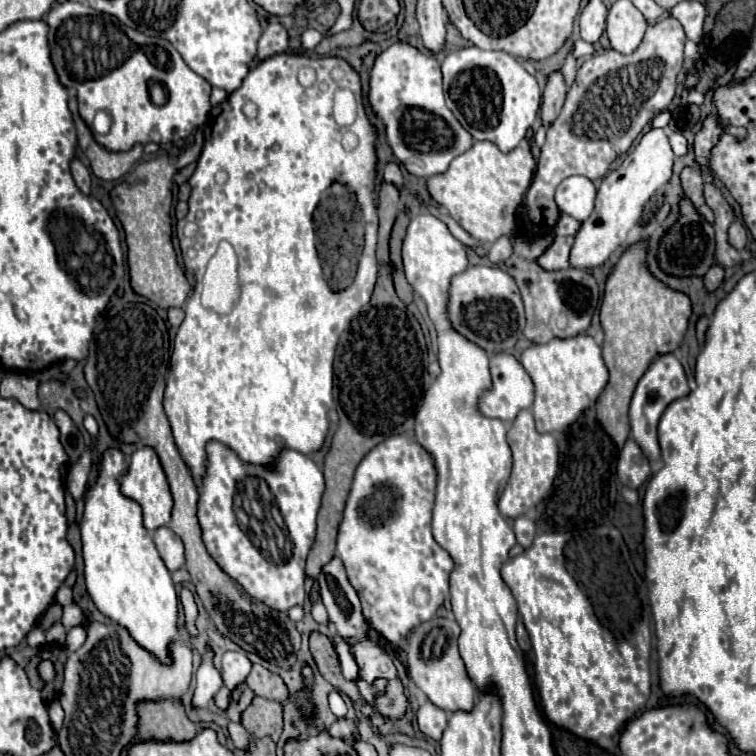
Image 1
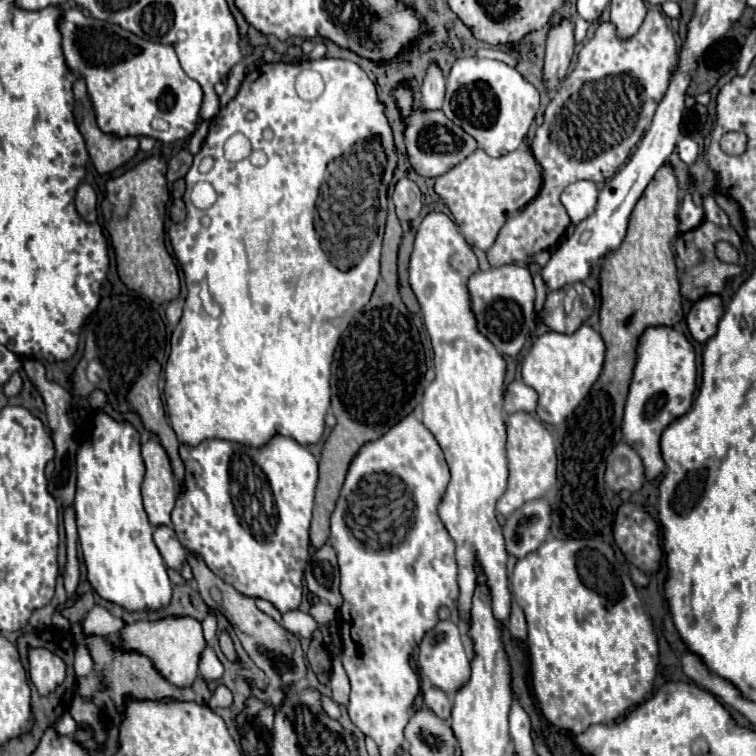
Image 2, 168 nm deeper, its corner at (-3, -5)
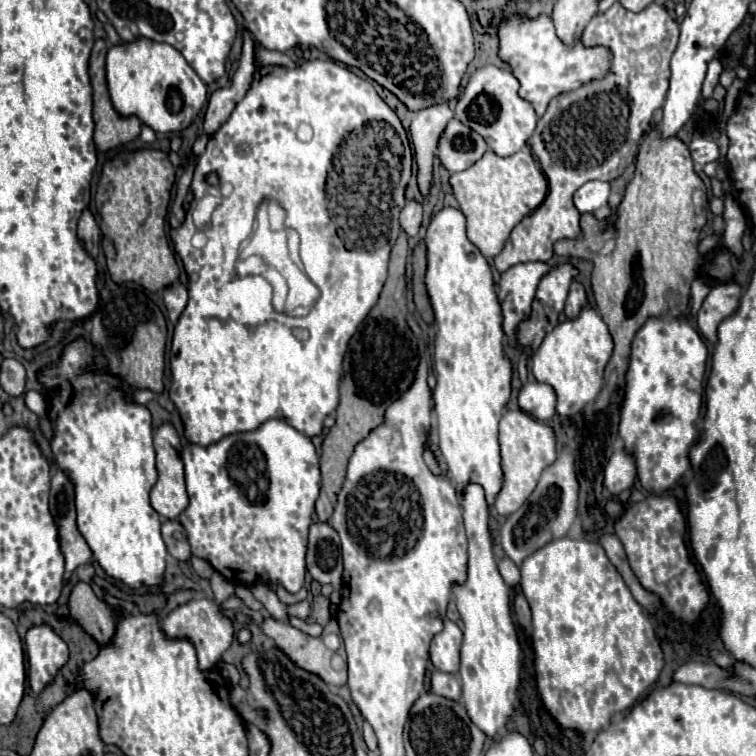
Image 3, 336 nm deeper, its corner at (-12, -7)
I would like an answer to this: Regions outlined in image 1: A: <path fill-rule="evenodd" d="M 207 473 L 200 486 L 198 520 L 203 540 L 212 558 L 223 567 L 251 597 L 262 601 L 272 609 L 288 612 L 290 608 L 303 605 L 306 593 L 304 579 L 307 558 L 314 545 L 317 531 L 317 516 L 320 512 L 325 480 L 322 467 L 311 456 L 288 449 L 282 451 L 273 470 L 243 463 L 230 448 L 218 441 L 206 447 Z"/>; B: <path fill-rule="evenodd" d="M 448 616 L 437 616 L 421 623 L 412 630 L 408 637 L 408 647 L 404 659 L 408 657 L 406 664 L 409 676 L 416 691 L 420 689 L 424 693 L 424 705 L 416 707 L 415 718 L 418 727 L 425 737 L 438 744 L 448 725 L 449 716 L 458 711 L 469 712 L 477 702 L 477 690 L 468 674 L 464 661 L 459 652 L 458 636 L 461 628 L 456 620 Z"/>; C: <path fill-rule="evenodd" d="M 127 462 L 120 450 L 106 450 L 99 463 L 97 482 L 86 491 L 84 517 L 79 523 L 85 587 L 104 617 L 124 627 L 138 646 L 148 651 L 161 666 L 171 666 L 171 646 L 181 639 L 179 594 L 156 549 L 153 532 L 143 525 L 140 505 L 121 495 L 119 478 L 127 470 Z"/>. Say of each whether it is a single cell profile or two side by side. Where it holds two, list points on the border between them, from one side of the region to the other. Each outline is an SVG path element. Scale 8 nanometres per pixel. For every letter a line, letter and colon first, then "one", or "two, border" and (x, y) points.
A: one
B: two, border (424, 699), (428, 699), (449, 715)
C: one

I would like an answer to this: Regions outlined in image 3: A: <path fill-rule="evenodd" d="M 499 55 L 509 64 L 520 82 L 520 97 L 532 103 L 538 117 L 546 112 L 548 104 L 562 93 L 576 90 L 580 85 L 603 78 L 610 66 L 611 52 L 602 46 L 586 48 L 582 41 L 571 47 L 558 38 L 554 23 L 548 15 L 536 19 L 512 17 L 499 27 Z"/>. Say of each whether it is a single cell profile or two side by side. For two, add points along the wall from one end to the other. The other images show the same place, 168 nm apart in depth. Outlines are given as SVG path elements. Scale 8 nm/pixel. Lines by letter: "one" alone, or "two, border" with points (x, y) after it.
A: one

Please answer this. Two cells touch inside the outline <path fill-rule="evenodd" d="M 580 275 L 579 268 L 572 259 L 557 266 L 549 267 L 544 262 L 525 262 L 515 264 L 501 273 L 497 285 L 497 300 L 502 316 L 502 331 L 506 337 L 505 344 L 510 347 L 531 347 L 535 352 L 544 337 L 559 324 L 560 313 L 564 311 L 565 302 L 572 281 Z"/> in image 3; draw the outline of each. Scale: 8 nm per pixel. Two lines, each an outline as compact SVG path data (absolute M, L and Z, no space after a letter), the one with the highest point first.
M569 259L551 267L549 272L542 277L540 283L538 283L536 297L532 303L531 317L518 326L517 347L521 347L524 350L531 347L534 352L539 348L546 334L559 324L558 318L560 318L560 313L564 311L570 285L573 280L577 279L578 275L580 275L579 268L573 264L572 259Z
M525 262L515 264L501 273L496 282L497 300L506 345L517 347L518 326L530 319L538 283L550 269L544 262Z

